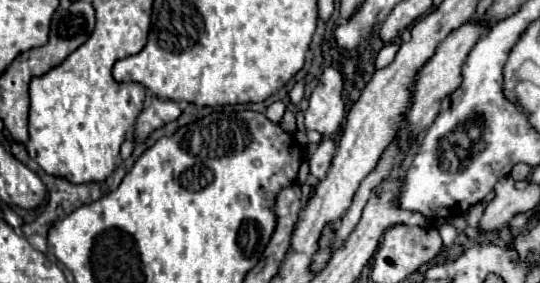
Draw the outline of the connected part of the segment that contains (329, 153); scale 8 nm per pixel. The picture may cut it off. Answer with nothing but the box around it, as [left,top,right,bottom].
[310,137,336,181]

